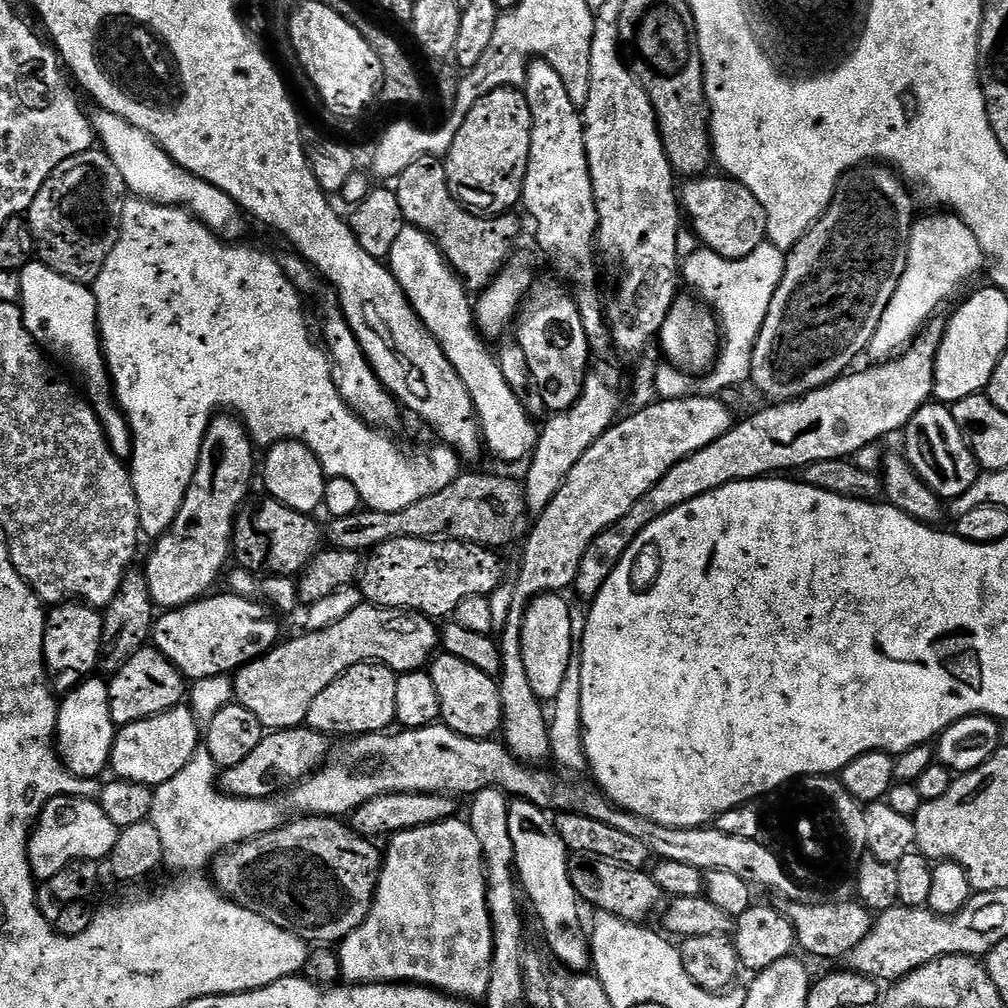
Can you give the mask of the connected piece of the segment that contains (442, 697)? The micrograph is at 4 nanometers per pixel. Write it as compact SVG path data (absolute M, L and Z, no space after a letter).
M447 654L437 655L431 661L430 675L434 690L438 690L440 720L447 728L475 740L487 740L501 731L504 723L502 698L499 683L493 677L478 670L478 666L470 666L470 662Z

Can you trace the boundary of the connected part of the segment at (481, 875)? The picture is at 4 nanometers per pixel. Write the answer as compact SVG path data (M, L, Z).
M460 818L443 820L437 824L427 824L421 828L411 828L405 832L397 832L387 841L388 852L383 853L380 881L376 887L376 900L372 903L370 914L339 945L340 970L348 984L386 984L389 982L411 982L423 984L426 988L434 988L437 992L446 992L469 1002L483 1001L488 995L490 978L492 977L493 934L491 910L488 908L488 874L484 864L482 845L478 835L468 822Z

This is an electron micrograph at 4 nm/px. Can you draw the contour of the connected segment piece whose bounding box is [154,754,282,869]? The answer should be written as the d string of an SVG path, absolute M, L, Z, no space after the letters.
M195 756L170 782L154 788L154 823L162 834L164 864L172 868L204 868L228 849L281 827L280 812L271 799L243 800L218 787L216 763L207 756Z

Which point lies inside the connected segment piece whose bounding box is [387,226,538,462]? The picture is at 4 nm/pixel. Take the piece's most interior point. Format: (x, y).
(435, 292)

